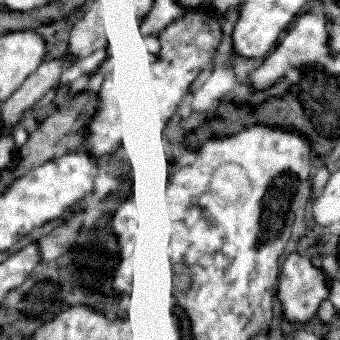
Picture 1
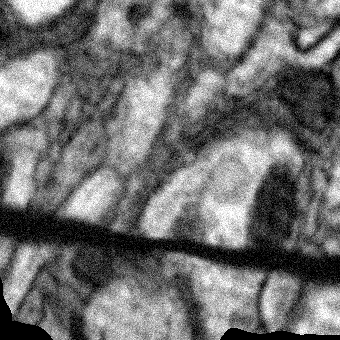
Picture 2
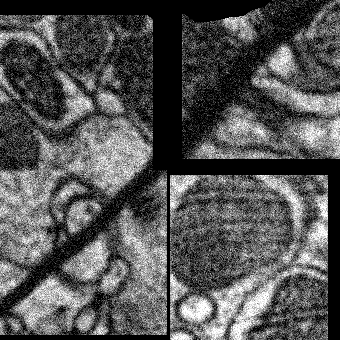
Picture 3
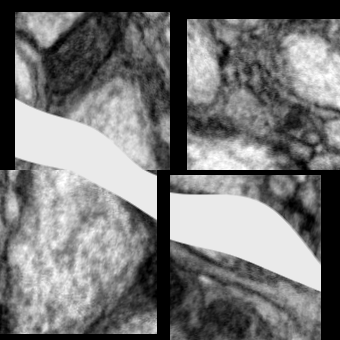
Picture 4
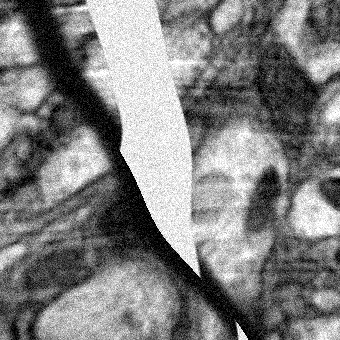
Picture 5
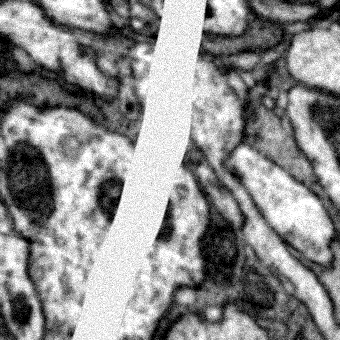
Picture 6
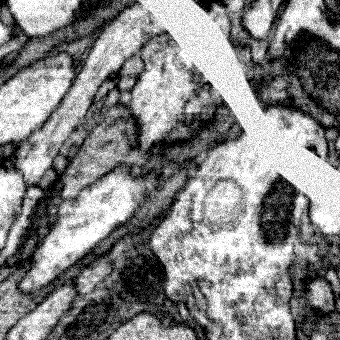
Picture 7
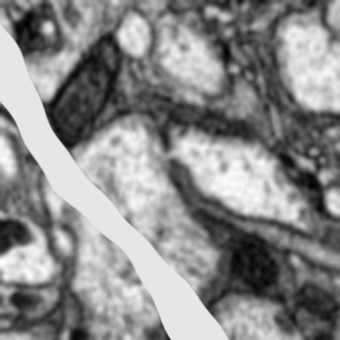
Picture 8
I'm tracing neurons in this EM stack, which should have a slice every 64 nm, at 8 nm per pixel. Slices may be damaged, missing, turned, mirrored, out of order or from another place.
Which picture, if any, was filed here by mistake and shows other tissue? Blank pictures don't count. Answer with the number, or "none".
3

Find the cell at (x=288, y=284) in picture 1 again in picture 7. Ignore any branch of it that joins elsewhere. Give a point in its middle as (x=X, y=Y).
(x=319, y=295)

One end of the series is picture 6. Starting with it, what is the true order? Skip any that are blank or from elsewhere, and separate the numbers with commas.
6, 2, 1, 7, 5, 4, 8

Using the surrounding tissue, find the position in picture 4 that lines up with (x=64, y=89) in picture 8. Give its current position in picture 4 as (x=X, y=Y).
(x=67, y=34)

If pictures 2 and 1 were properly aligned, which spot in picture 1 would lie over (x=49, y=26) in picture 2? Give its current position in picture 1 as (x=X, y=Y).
(x=31, y=15)

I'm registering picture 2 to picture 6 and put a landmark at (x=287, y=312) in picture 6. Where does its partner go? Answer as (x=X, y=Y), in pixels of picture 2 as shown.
(x=60, y=281)

